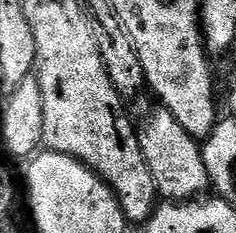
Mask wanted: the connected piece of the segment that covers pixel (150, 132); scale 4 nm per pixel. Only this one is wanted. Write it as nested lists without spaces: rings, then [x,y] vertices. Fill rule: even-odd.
[[[153,105],[136,123],[138,145],[142,145],[142,157],[150,165],[150,177],[154,177],[159,198],[164,201],[187,201],[209,190],[210,180],[201,144],[170,113],[170,109]]]

